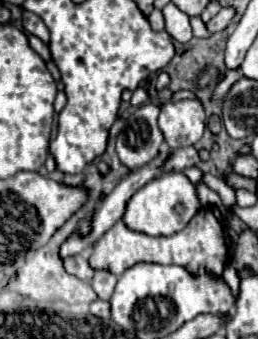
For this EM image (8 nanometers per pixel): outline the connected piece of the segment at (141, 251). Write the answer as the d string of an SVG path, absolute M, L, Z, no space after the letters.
M203 208L197 212L197 216L181 230L171 236L147 236L143 232L129 230L123 220L119 220L111 230L107 230L95 244L93 252L89 256L89 264L93 268L109 270L115 276L123 274L127 268L139 264L139 262L155 262L155 264L177 264L183 266L185 270L191 270L191 274L199 276L201 268L215 276L221 278L223 270L229 262L229 246L225 242L225 228L219 222L219 218L213 214L213 210Z

